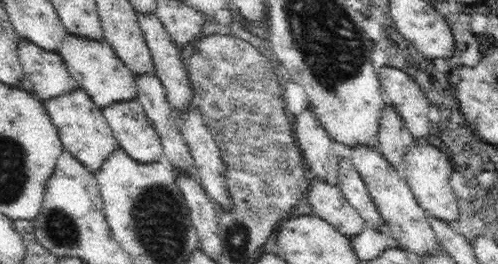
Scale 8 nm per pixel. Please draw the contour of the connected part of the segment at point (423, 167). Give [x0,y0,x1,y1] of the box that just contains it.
[401,144,462,226]

